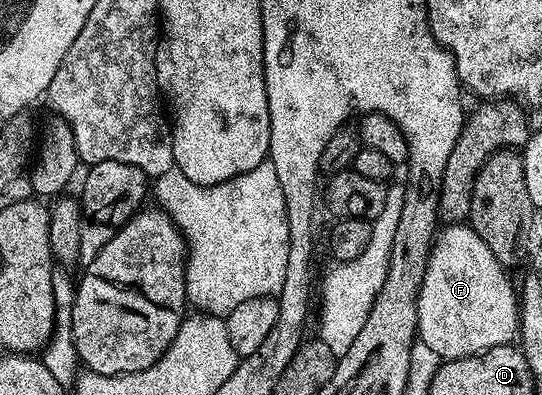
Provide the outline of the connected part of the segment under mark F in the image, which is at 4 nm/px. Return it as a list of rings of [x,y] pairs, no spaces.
[[[448,223],[436,234],[432,250],[428,256],[426,275],[418,291],[418,339],[426,343],[444,361],[453,361],[463,357],[473,357],[490,351],[490,347],[511,345],[517,340],[520,328],[520,308],[518,289],[512,286],[507,277],[505,266],[494,259],[494,251],[482,243],[482,235],[472,229],[468,223]]]

